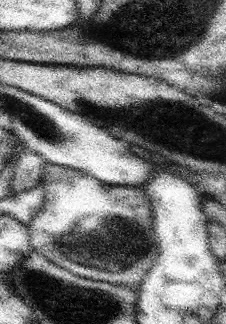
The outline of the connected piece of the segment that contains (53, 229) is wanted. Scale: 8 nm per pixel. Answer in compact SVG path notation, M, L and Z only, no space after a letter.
M51 161L46 162L41 182L45 187L44 205L27 226L33 251L80 277L134 286L139 293L140 284L159 254L152 223L152 206L146 192L142 188L129 185L105 184L89 173L56 165Z

